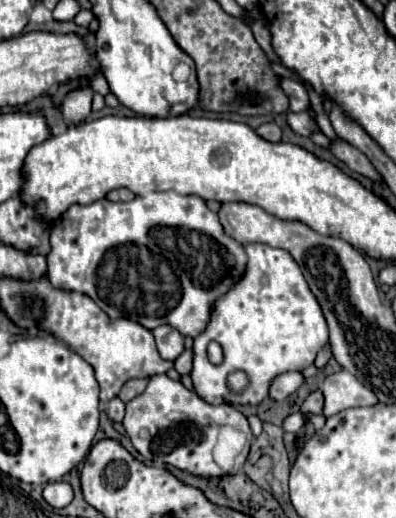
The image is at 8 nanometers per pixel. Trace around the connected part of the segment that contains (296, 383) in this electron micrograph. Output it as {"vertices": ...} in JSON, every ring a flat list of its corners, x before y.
{"vertices":[[287,371,287,373,281,373,273,379,271,383,271,389,269,389,269,395,275,399,275,401,283,401,287,395,295,393,303,383,303,375,299,371]]}

